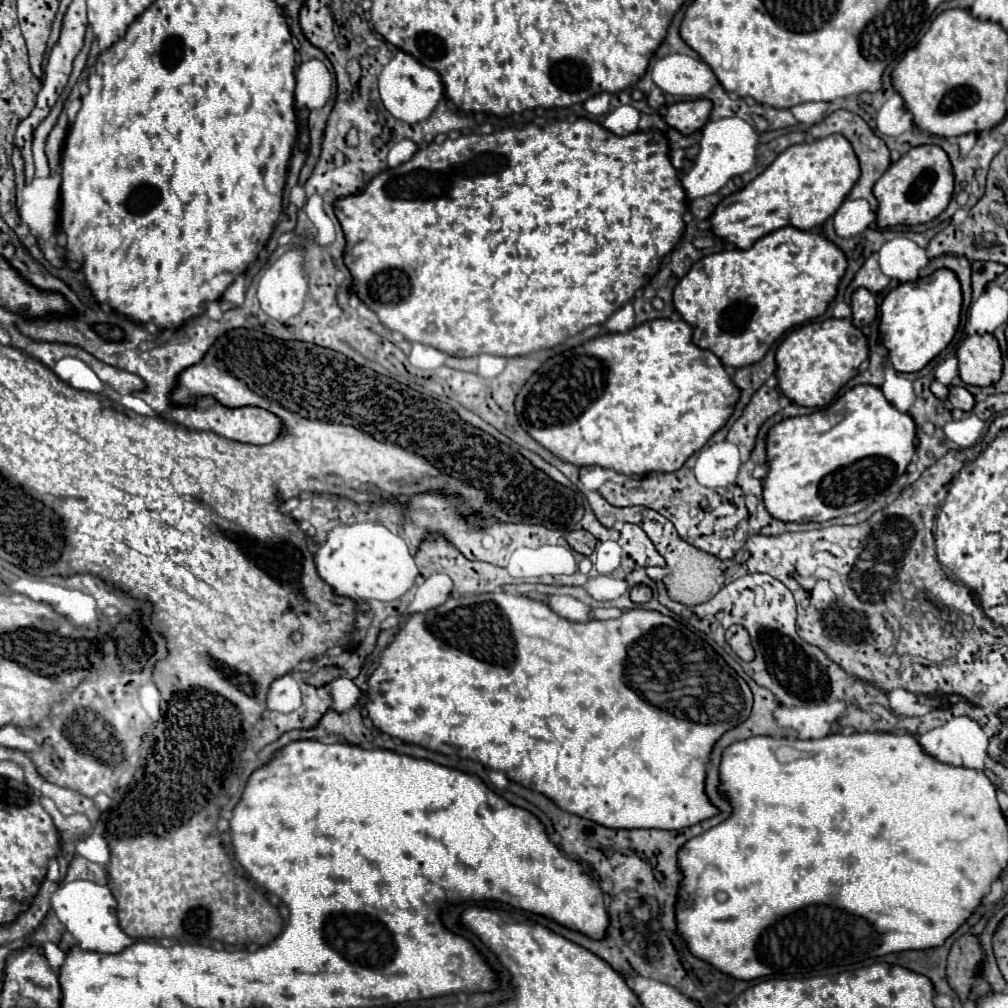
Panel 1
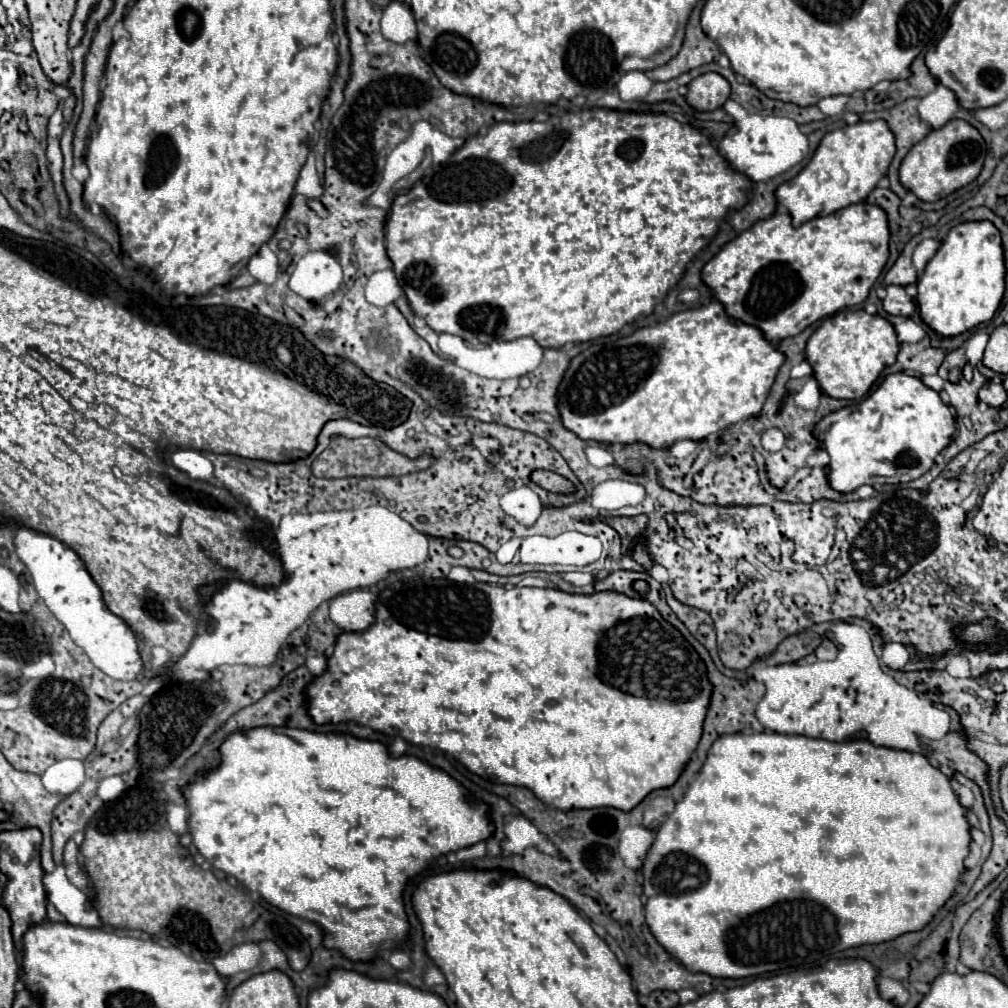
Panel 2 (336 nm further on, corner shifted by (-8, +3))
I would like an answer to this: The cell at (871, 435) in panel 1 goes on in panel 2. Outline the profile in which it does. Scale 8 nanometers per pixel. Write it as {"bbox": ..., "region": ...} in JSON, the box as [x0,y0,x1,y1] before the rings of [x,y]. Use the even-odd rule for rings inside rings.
{"bbox":[816,373,956,493],"region":[[[892,373],[884,377],[884,381],[854,407],[844,407],[828,417],[824,417],[816,425],[816,437],[820,437],[822,447],[830,453],[828,465],[828,479],[830,485],[840,493],[850,493],[862,485],[884,485],[884,483],[908,483],[924,475],[932,465],[936,455],[948,447],[952,435],[956,431],[956,419],[950,407],[940,399],[940,393],[926,387],[922,379],[906,375],[906,373]]]}

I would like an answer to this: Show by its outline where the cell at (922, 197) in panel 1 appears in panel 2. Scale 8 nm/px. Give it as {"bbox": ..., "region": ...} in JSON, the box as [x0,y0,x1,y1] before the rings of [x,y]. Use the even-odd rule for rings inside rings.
{"bbox":[900,119,988,201],"region":[[[952,119],[944,127],[932,129],[920,143],[916,143],[908,151],[900,165],[900,181],[918,199],[938,201],[980,175],[986,151],[988,147],[974,125],[964,119]]]}

